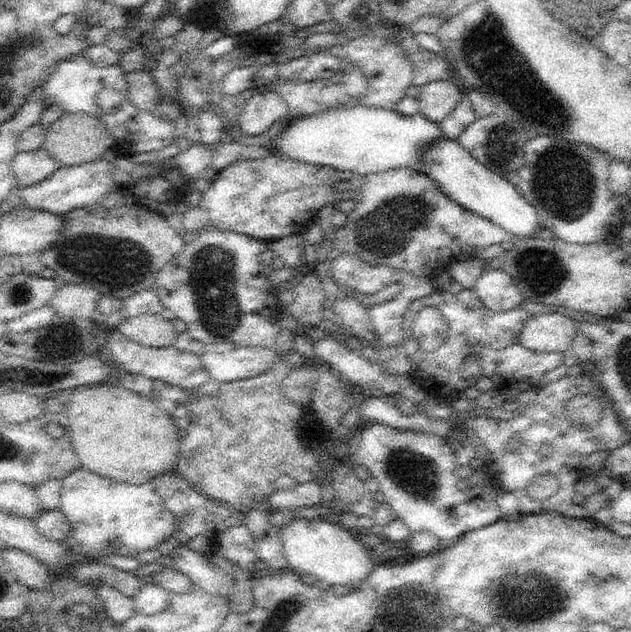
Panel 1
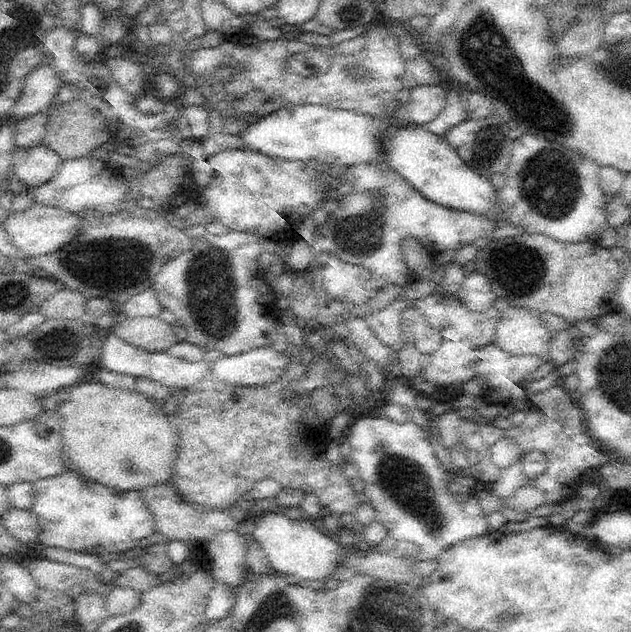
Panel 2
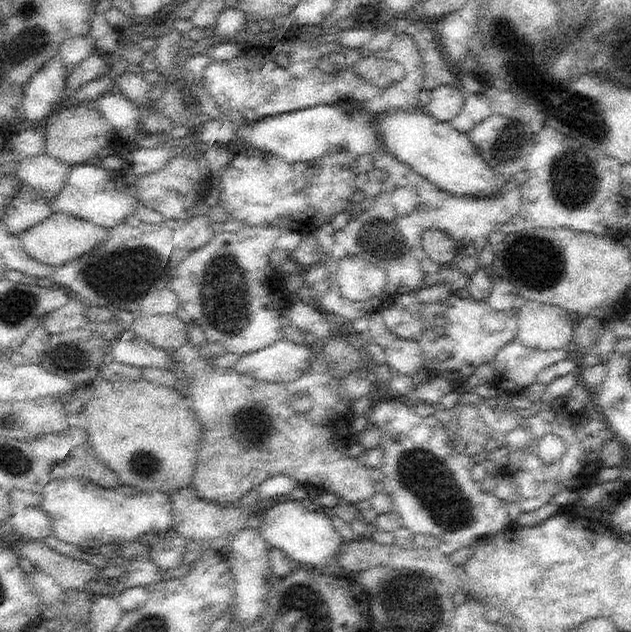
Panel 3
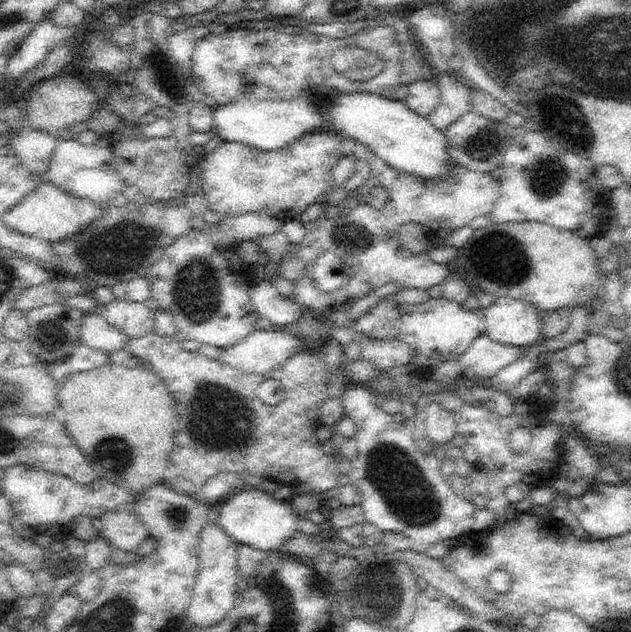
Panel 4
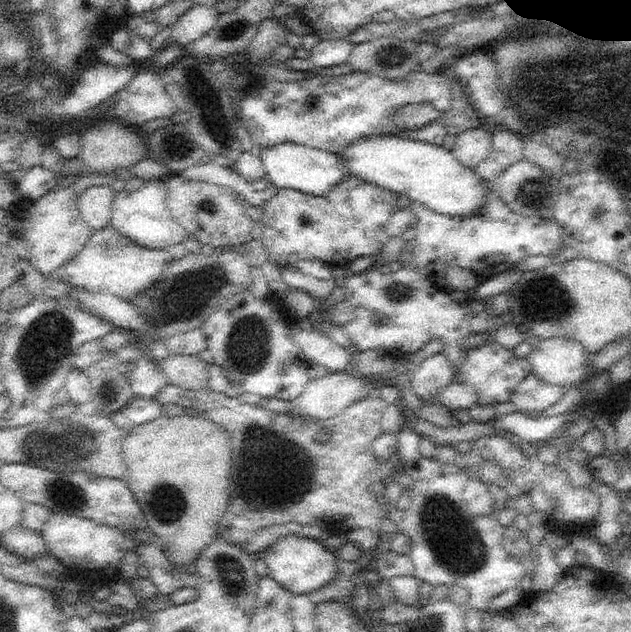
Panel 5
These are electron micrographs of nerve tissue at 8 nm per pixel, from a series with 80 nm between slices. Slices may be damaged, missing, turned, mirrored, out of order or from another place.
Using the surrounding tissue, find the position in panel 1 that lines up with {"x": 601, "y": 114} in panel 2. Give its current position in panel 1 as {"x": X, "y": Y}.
{"x": 614, "y": 114}

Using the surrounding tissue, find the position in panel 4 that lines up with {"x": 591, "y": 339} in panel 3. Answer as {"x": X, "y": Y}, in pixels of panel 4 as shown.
{"x": 561, "y": 336}

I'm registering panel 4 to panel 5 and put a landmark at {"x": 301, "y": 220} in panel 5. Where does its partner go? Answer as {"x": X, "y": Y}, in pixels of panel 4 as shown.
{"x": 250, "y": 171}

